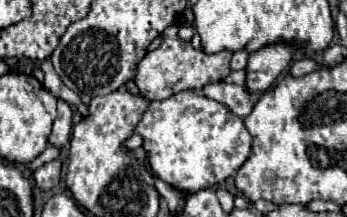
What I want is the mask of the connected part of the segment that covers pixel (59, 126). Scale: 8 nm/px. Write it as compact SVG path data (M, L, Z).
M58 100L58 118L54 122L54 130L48 136L48 144L54 148L62 148L70 142L72 132L72 110L64 100Z

